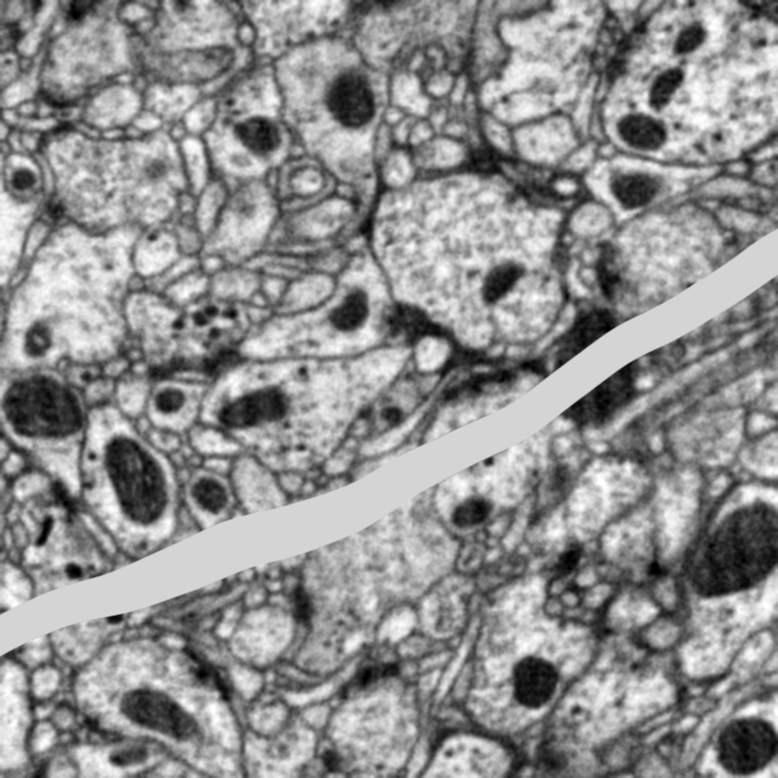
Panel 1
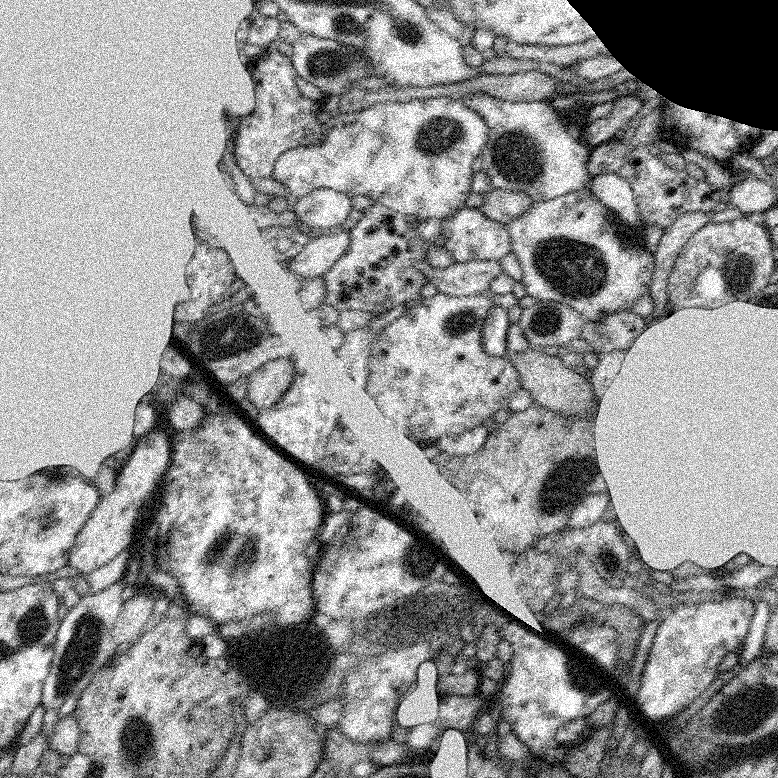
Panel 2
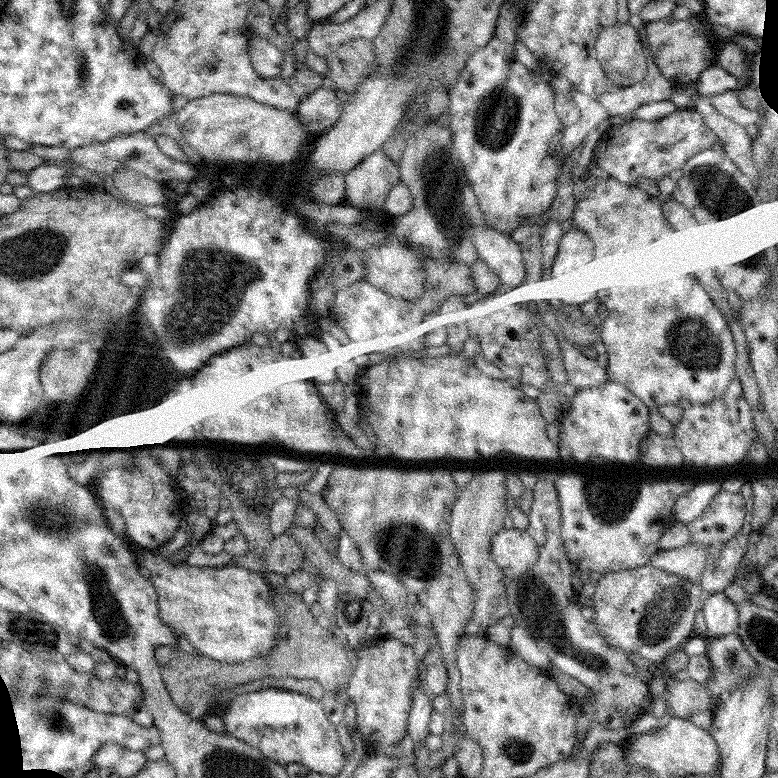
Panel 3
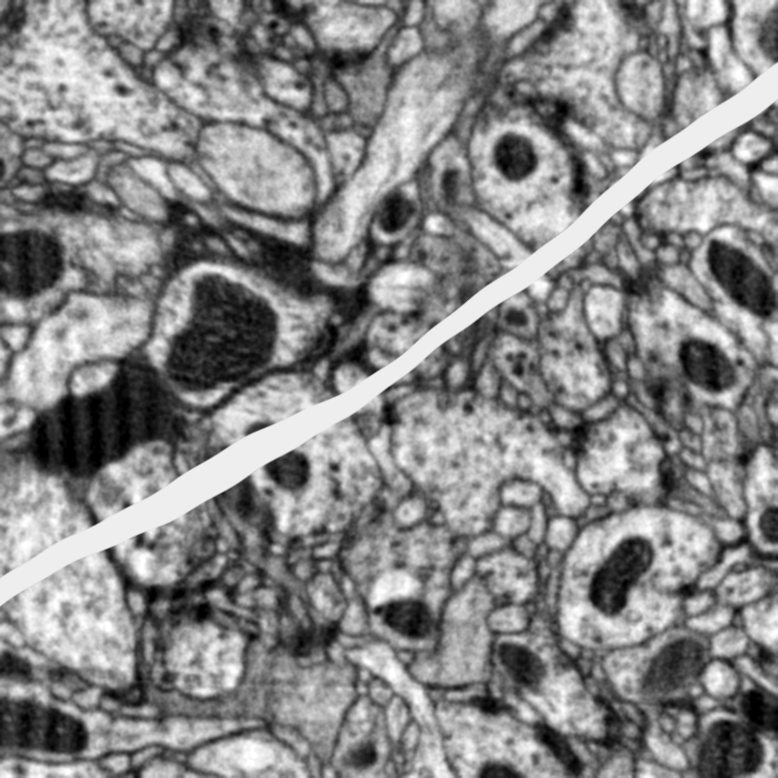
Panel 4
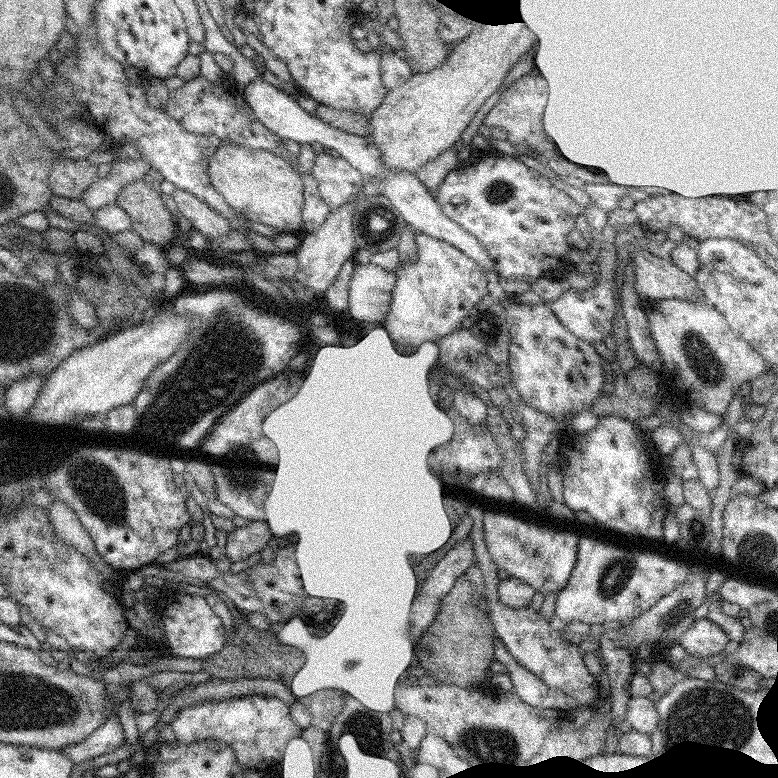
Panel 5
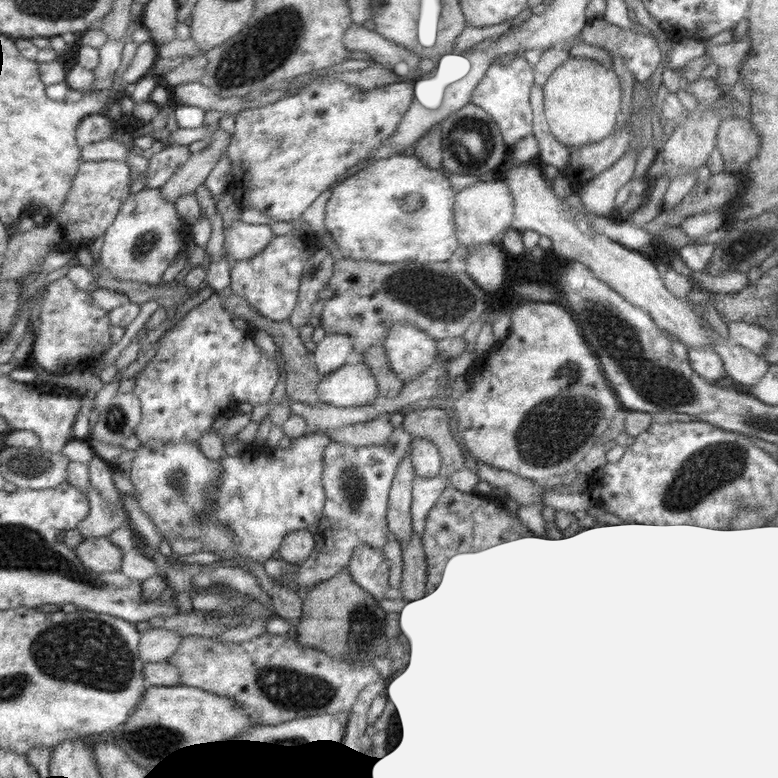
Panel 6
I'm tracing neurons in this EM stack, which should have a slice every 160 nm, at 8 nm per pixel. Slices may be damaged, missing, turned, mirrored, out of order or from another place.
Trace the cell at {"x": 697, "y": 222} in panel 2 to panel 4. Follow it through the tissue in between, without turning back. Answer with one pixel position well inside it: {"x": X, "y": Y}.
{"x": 708, "y": 624}

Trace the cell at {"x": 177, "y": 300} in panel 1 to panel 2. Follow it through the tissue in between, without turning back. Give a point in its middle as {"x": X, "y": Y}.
{"x": 316, "y": 258}

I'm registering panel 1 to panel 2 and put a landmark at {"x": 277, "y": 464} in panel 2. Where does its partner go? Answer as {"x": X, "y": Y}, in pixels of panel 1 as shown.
{"x": 427, "y": 295}

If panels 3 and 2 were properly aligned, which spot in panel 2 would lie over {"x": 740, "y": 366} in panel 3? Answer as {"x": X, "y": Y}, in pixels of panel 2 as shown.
{"x": 462, "y": 100}

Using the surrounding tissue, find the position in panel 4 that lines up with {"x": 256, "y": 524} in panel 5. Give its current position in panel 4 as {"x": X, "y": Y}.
{"x": 284, "y": 546}

